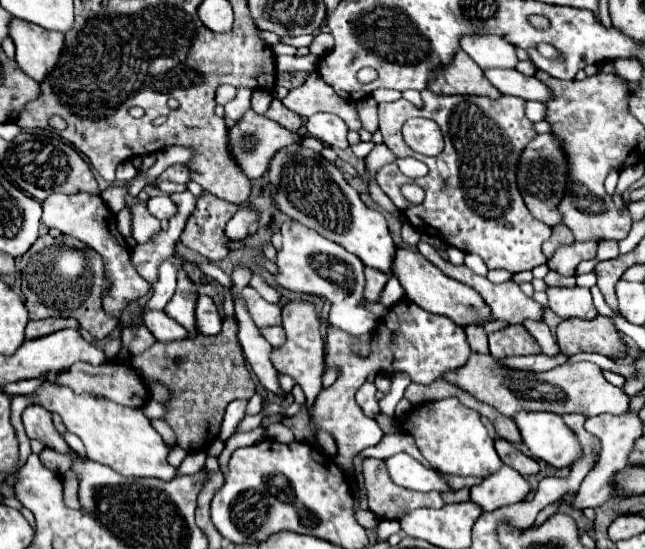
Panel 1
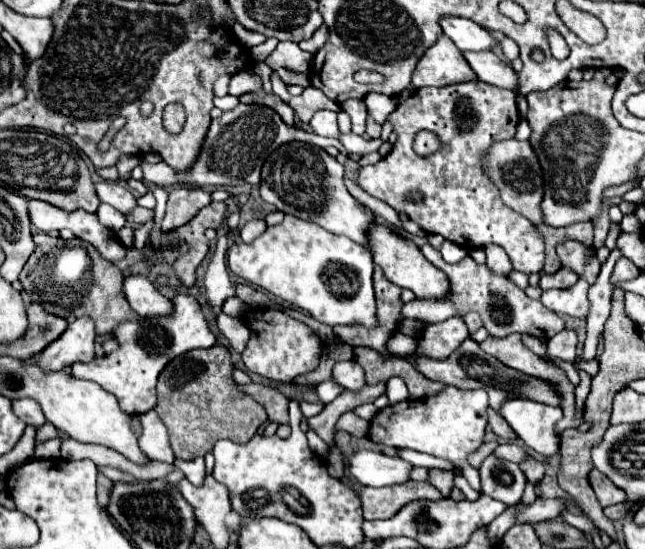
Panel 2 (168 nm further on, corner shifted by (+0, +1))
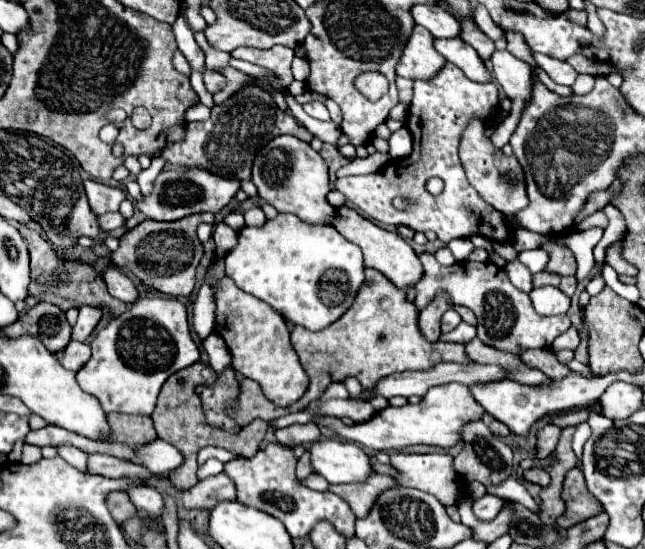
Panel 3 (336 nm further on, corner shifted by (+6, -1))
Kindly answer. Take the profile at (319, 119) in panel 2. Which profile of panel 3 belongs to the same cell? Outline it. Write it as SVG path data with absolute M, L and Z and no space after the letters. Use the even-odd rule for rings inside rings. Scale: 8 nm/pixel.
M319 101L305 103L303 109L305 109L307 115L311 115L311 117L315 117L315 119L319 119L319 121L329 121L329 111L327 111L327 107L325 107L323 103L319 103Z

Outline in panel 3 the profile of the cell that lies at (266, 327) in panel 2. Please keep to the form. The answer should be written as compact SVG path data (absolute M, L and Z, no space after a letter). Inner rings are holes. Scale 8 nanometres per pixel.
M225 277L221 285L217 285L215 331L225 339L233 355L231 367L243 377L257 381L267 399L283 407L297 401L305 393L307 375L299 363L297 353L293 351L285 319L261 299L237 289L237 285L229 277Z

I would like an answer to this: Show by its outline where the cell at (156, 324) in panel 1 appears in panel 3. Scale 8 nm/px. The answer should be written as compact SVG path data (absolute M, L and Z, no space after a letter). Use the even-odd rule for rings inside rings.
M109 267L103 273L103 279L107 283L107 289L109 289L111 297L115 297L115 299L119 299L119 301L123 301L127 305L131 305L131 303L135 303L139 299L139 291L133 285L133 281L127 275L123 275L119 269Z

